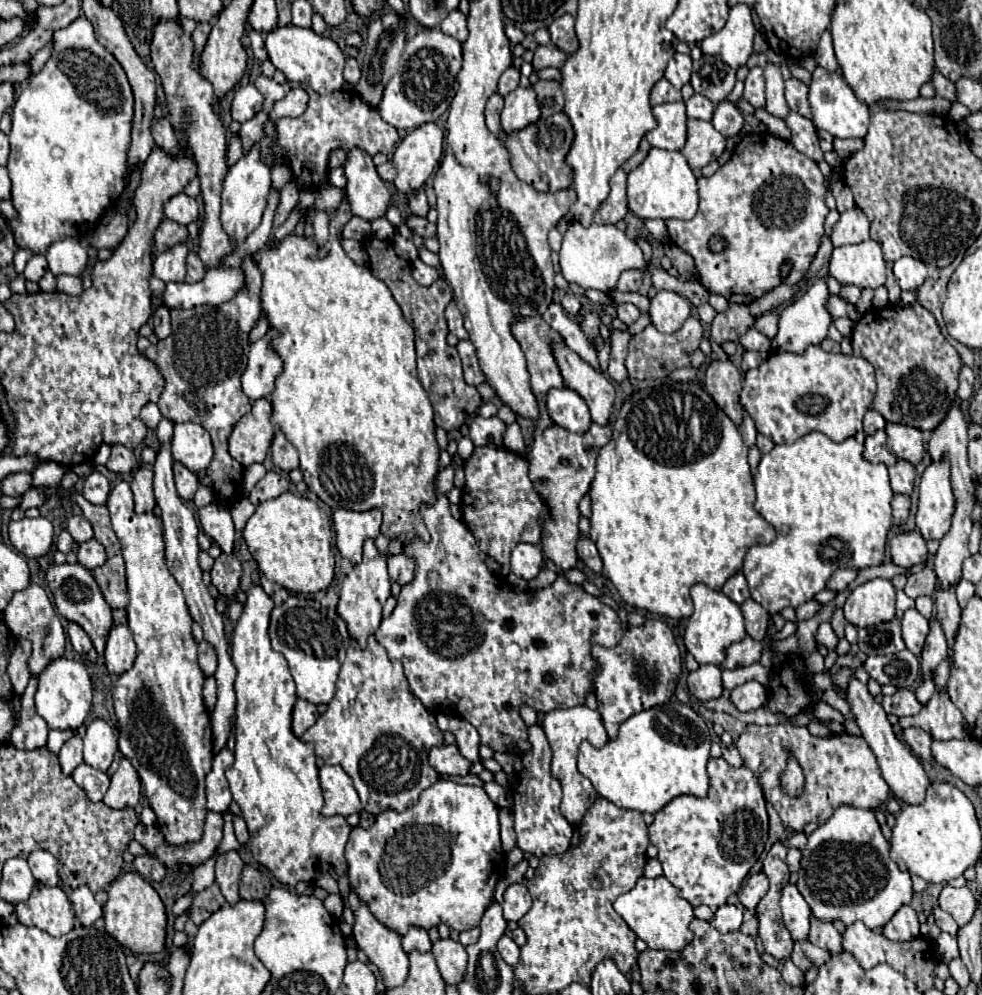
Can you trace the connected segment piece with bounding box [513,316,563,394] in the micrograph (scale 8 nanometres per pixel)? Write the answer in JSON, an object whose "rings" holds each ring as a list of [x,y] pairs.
{"rings":[[[533,316],[517,322],[513,336],[527,358],[533,394],[547,394],[551,388],[561,388],[563,378],[553,362],[553,354],[549,354],[549,338],[559,338],[559,334],[553,332],[541,316]]]}

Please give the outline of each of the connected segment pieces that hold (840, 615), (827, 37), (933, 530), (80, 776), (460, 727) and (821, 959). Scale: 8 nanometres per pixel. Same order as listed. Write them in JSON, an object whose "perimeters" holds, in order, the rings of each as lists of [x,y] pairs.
{"perimeters":[[[[837,608],[832,615],[831,626],[839,639],[844,637],[845,624],[846,619],[843,610],[842,608]]],[[[825,32],[819,40],[819,46],[817,46],[817,52],[815,52],[815,58],[817,58],[817,64],[827,68],[827,70],[837,70],[837,60],[835,60],[835,54],[833,54],[833,44],[831,44],[831,34]]],[[[931,462],[919,482],[917,528],[925,540],[941,540],[949,532],[953,506],[949,464]]],[[[89,764],[77,766],[71,776],[73,776],[73,780],[77,782],[77,786],[81,786],[81,788],[85,790],[85,794],[87,794],[93,802],[99,802],[99,800],[103,798],[103,794],[105,794],[107,788],[109,788],[109,780],[111,780],[107,772],[95,770],[95,768],[89,766]]],[[[437,714],[437,724],[445,724],[443,730],[451,730],[455,734],[457,748],[463,758],[467,758],[469,762],[479,760],[479,744],[481,744],[479,734],[469,722],[465,722],[463,718],[447,716],[447,714]]],[[[795,942],[791,952],[791,962],[801,970],[807,972],[811,966],[821,966],[831,958],[831,954],[823,948],[813,946],[811,942]]]]}

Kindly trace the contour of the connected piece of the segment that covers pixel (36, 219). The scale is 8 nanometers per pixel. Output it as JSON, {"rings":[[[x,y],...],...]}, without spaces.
{"rings":[[[79,16],[67,28],[53,32],[53,52],[43,70],[29,78],[13,106],[13,128],[9,132],[11,154],[7,162],[11,178],[11,202],[17,218],[9,220],[15,244],[33,254],[47,254],[51,242],[83,236],[97,226],[103,212],[113,208],[125,188],[127,148],[131,140],[133,92],[125,70],[115,56],[97,42],[93,24]]]}

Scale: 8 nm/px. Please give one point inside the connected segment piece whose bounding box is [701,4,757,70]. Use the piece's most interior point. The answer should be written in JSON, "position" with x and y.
{"position":[734,44]}

